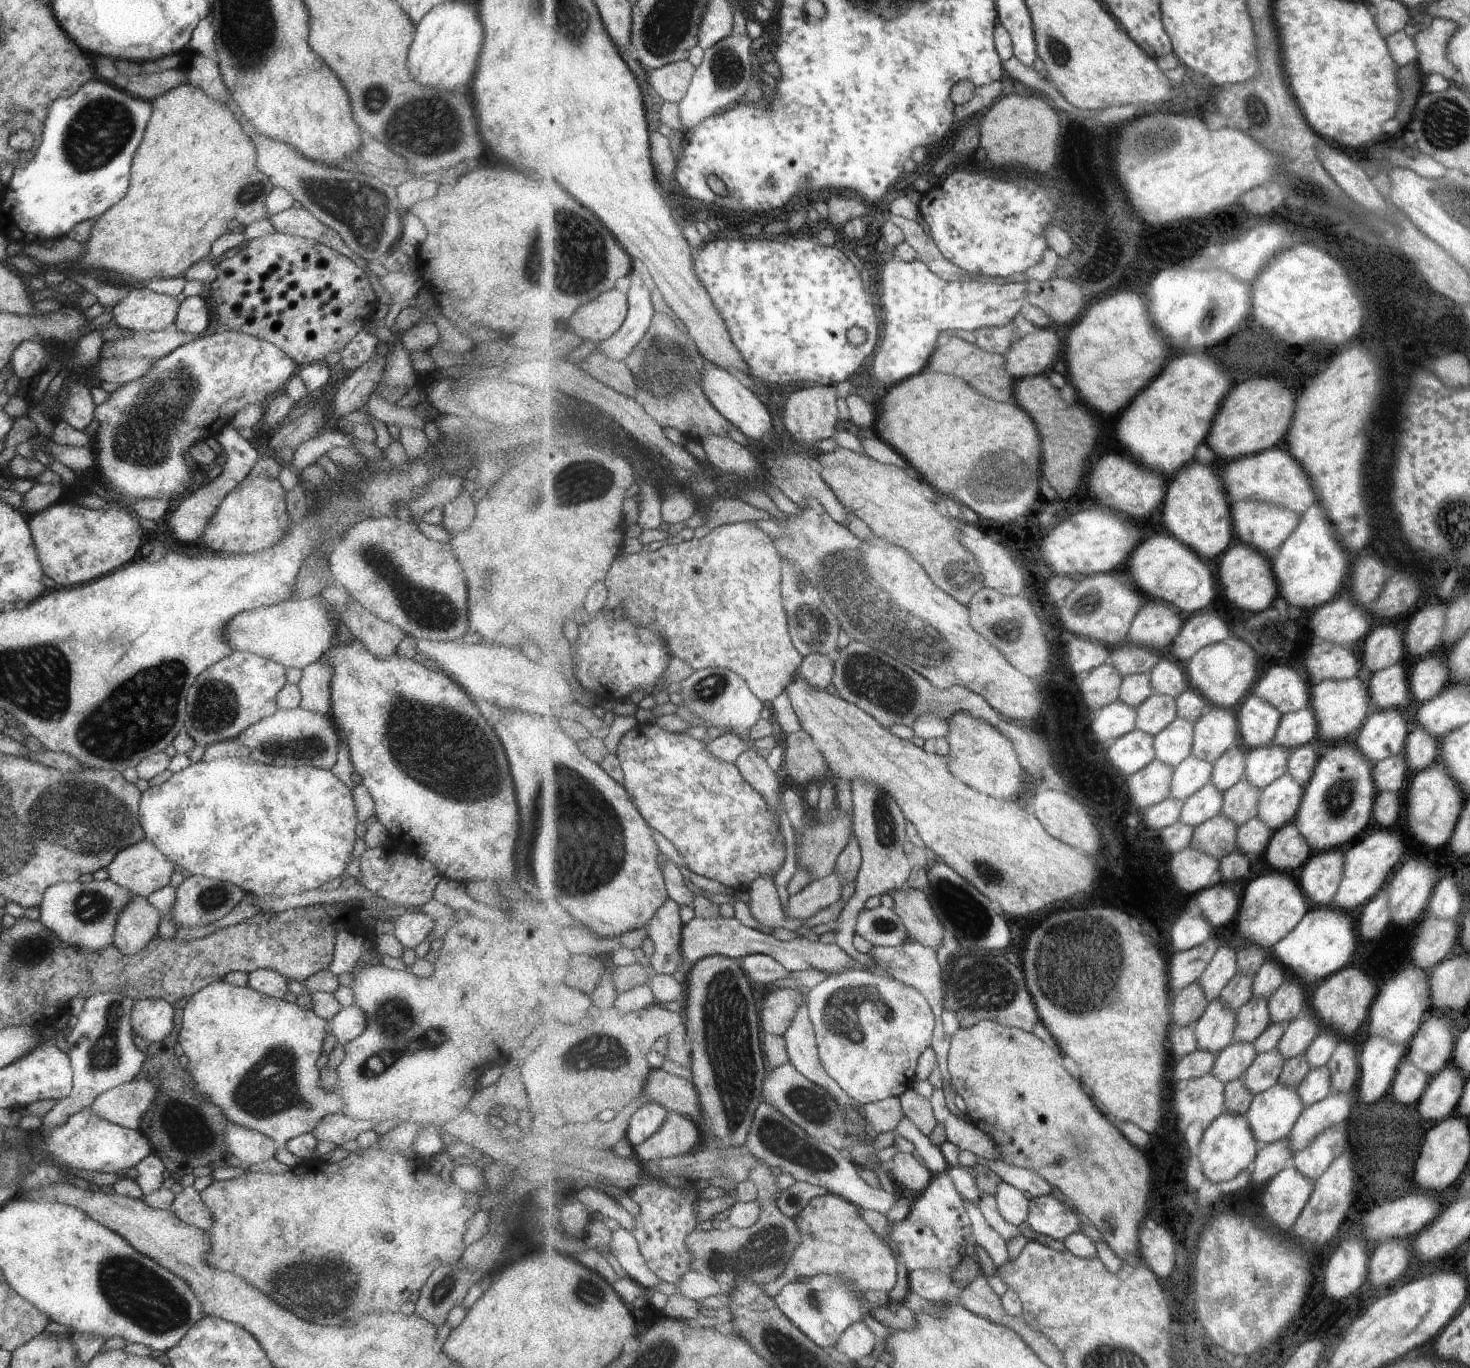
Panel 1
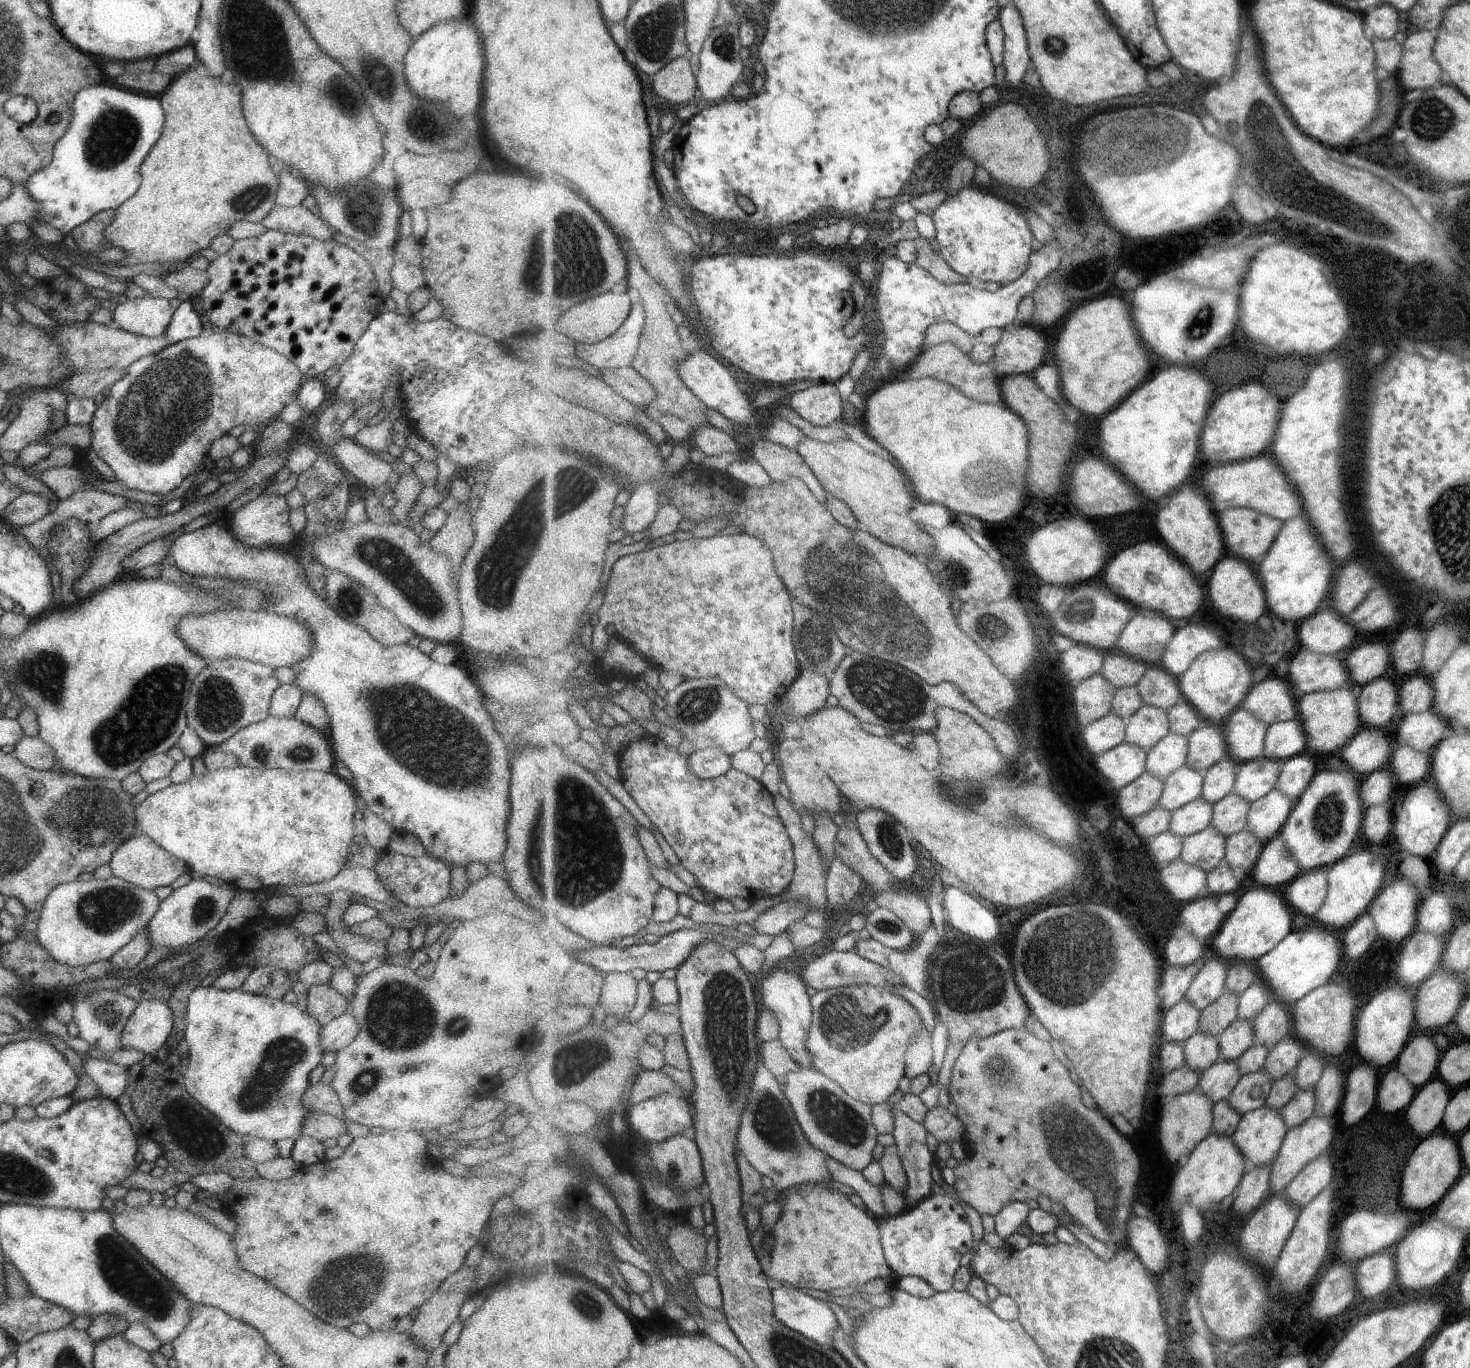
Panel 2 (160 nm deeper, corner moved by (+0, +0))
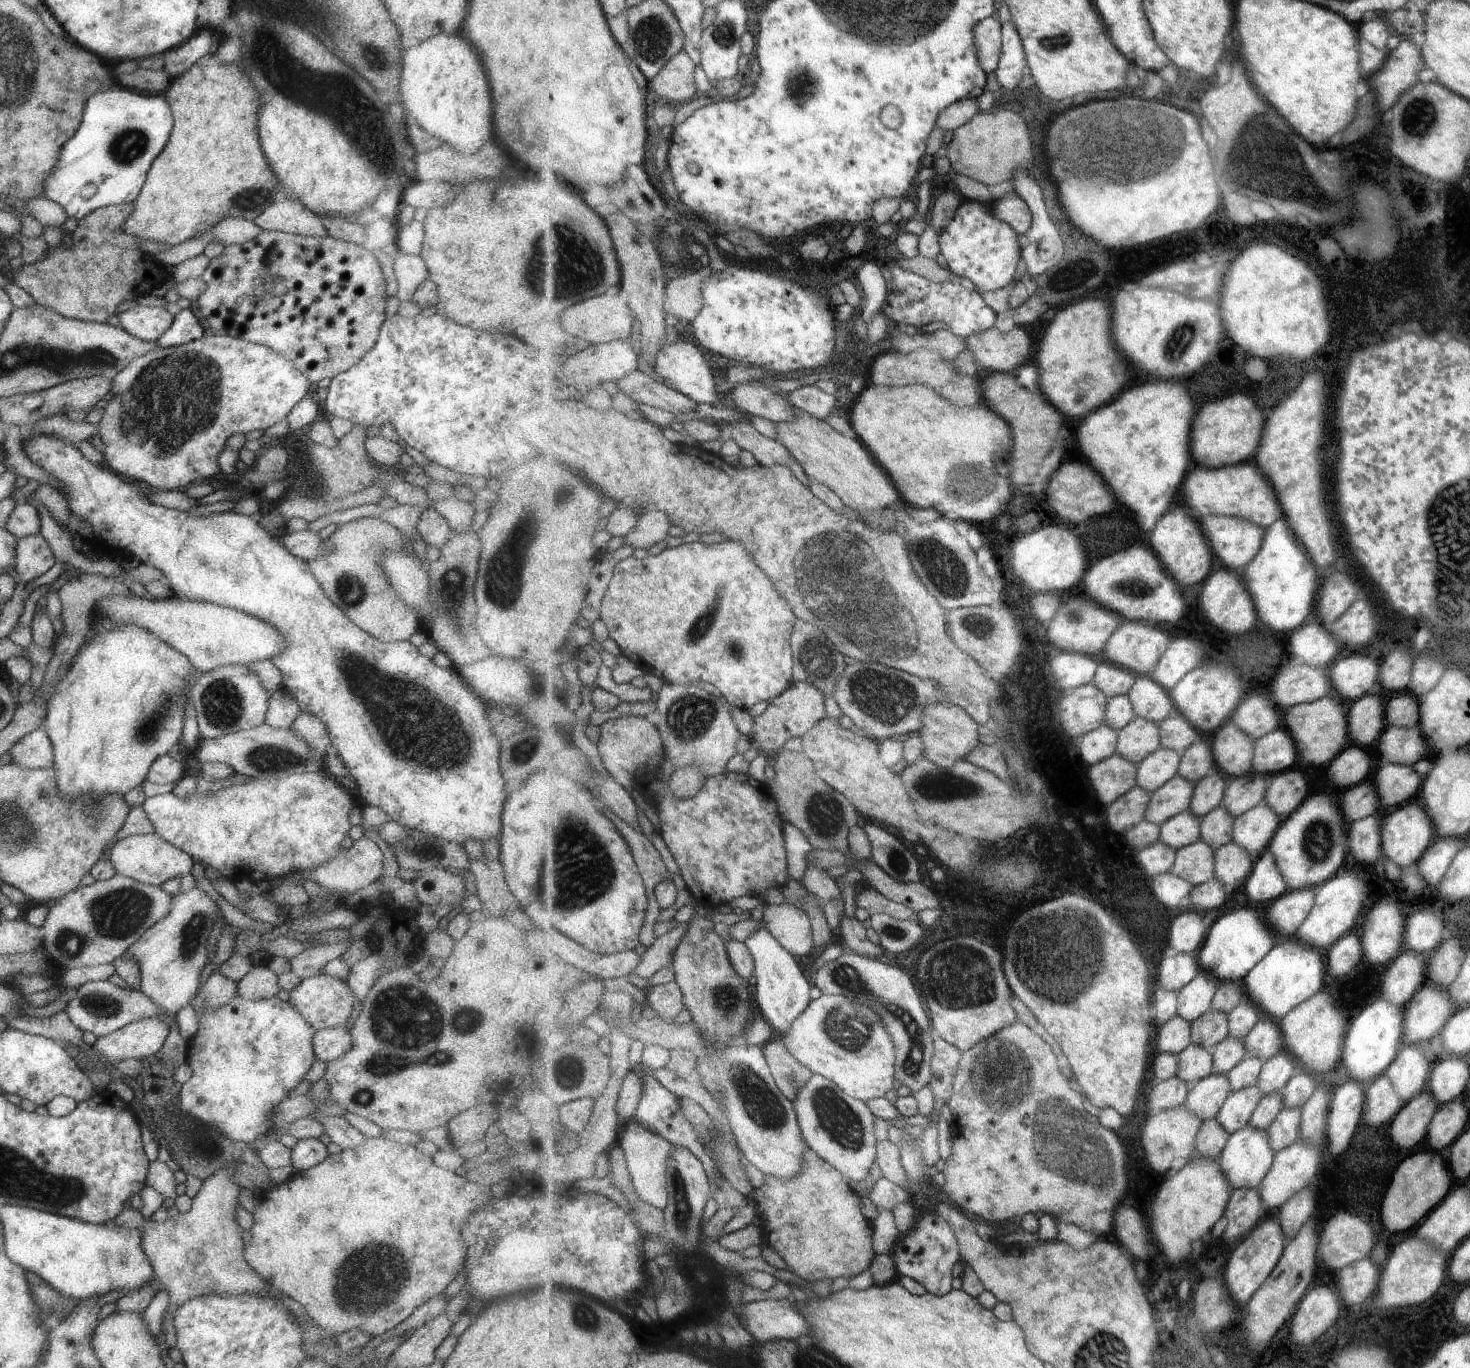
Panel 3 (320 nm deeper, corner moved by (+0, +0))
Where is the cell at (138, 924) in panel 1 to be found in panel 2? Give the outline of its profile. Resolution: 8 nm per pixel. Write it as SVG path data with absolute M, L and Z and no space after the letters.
M145 924L144 928L125 946L110 956L109 962L115 969L119 970L122 976L134 973L136 966L146 957L151 948L148 938Z

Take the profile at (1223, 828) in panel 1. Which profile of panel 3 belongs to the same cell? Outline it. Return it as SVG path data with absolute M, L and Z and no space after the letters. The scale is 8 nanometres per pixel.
M1201 840L1177 851L1170 872L1196 887L1214 879L1215 863L1214 848Z

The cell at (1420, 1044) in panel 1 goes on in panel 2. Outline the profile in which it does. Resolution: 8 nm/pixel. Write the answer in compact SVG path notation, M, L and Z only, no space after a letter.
M1413 1031L1410 1041L1399 1052L1392 1065L1405 1076L1405 1080L1416 1090L1436 1076L1436 1068L1442 1051L1431 1034Z

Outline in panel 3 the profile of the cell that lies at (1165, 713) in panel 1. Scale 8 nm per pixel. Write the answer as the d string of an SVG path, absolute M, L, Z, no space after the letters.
M1136 716L1125 728L1118 730L1116 752L1136 765L1162 747L1161 724Z

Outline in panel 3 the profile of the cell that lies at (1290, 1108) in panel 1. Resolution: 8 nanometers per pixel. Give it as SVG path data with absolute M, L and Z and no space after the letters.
M1249 1124L1229 1137L1221 1156L1222 1171L1233 1190L1257 1189L1271 1170L1275 1162L1275 1153L1270 1143L1268 1130L1259 1130Z

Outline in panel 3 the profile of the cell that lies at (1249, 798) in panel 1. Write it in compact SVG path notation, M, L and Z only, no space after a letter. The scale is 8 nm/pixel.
M1222 806L1201 818L1200 835L1211 848L1216 851L1233 840L1234 820L1227 809Z

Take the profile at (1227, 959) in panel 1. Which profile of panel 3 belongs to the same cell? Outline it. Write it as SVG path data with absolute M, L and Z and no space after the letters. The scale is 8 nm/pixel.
M1201 970L1199 976L1178 994L1178 1016L1192 1024L1194 1020L1213 1010L1212 1002L1219 984L1220 980L1214 975Z

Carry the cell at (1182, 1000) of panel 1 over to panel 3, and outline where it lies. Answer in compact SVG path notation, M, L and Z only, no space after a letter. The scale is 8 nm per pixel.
M1179 1016L1167 1021L1156 1032L1156 1052L1179 1056L1189 1048L1191 1042L1191 1023Z

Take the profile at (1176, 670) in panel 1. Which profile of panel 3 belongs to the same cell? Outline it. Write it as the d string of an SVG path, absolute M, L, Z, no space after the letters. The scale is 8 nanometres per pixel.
M1138 676L1128 695L1137 716L1159 724L1177 711L1170 691L1151 676Z

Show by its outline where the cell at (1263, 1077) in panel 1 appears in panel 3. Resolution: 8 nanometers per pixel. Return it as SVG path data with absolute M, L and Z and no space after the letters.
M1257 1085L1230 1094L1216 1119L1232 1135L1250 1124L1251 1116L1264 1096Z

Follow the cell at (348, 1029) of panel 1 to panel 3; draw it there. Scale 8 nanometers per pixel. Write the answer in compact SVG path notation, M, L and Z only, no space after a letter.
M344 1026L316 1030L312 1036L315 1060L327 1063L341 1056L350 1047L348 1032Z

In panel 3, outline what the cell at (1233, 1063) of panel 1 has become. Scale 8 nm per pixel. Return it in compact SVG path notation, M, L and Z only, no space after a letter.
M1211 1075L1190 1086L1184 1104L1205 1122L1220 1114L1229 1095L1230 1080L1226 1076Z

